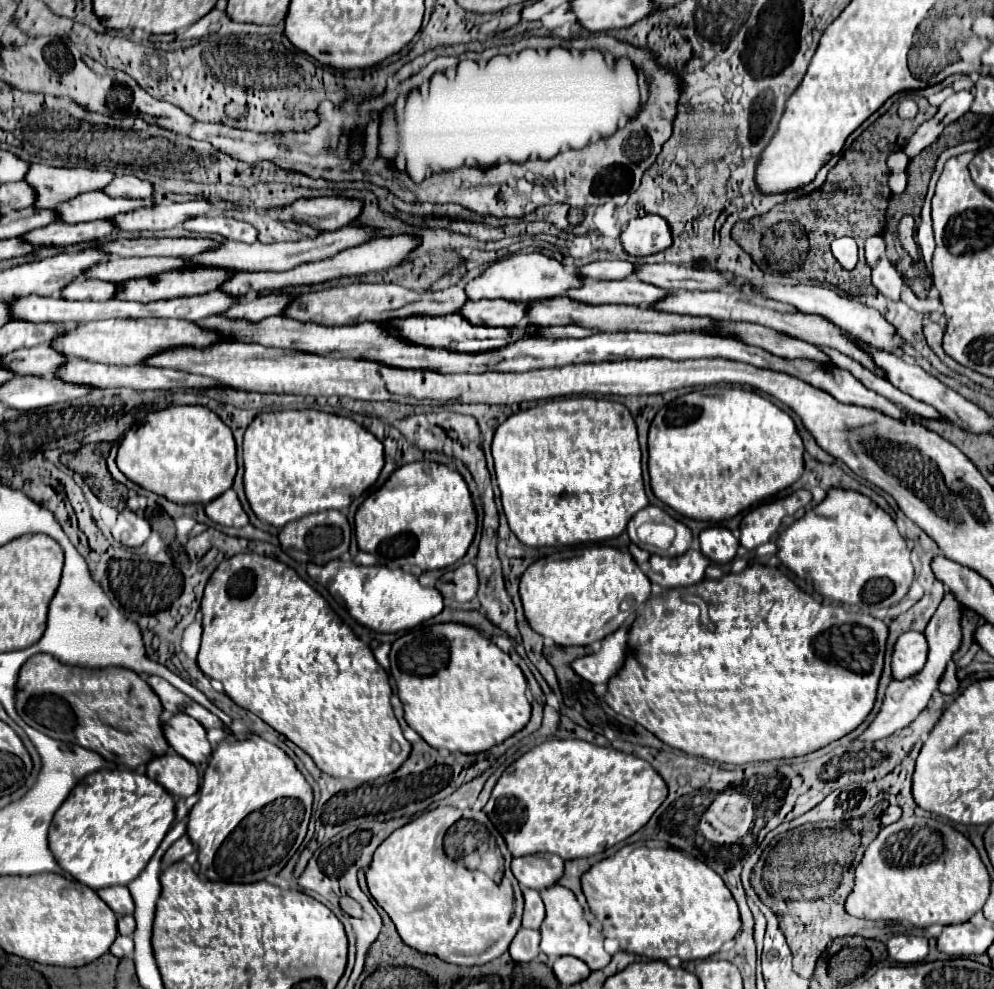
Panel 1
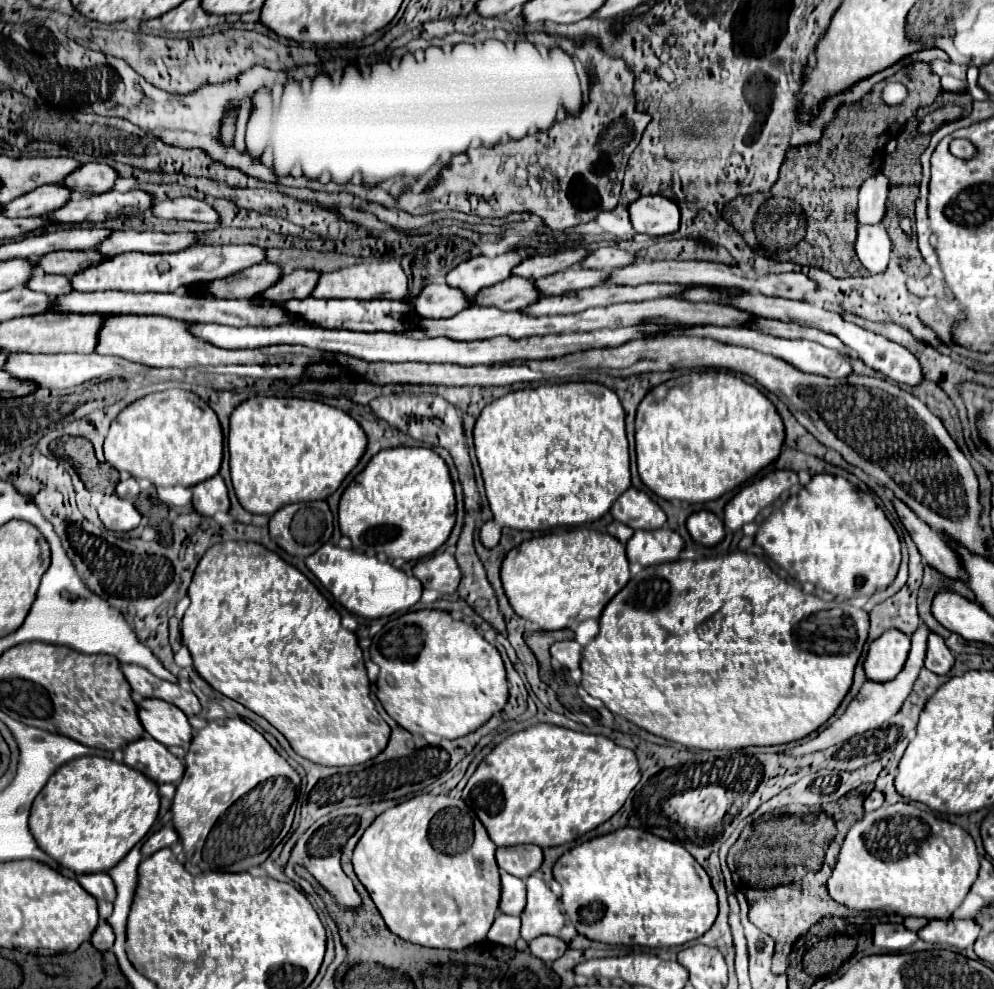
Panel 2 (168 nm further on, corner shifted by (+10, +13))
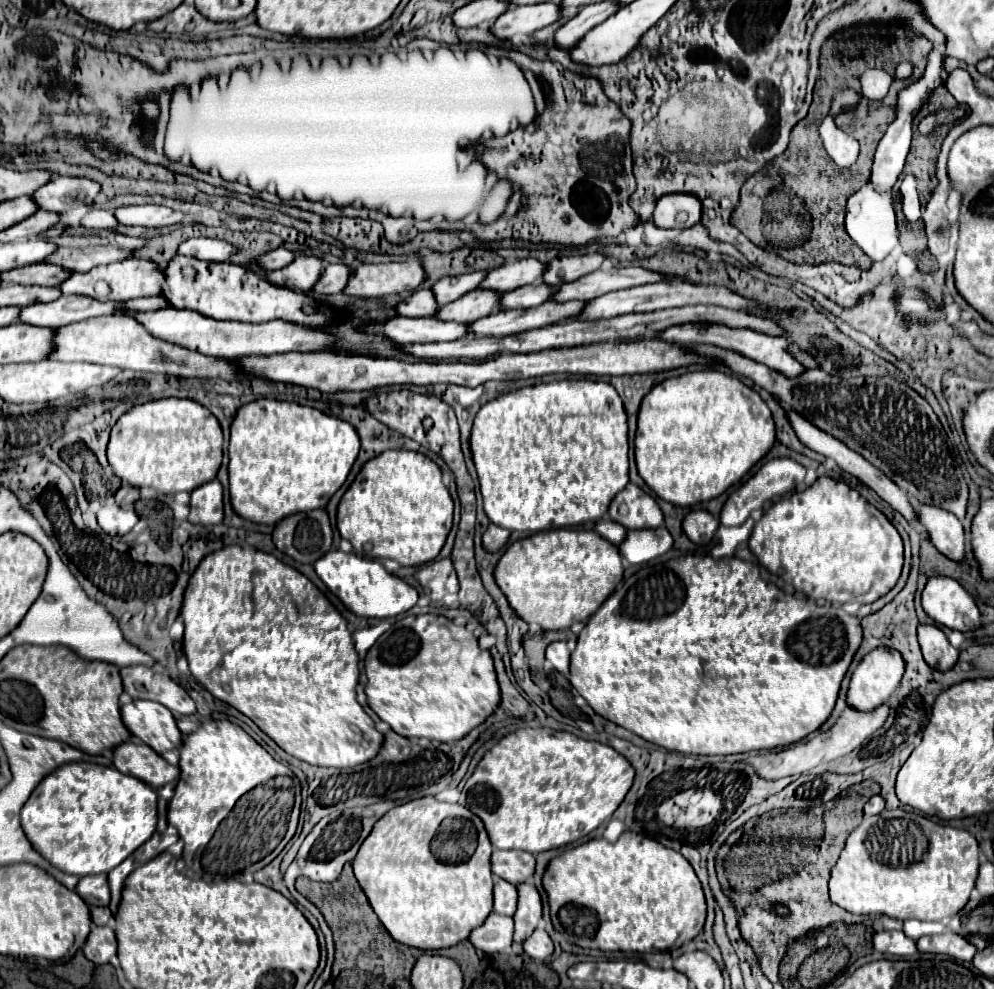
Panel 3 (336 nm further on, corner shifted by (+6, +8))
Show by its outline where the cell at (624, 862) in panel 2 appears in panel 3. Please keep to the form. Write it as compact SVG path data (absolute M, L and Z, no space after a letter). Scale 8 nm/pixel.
M624 831L616 843L592 839L564 851L546 867L544 889L548 893L554 929L564 933L570 943L588 949L626 953L674 951L686 941L692 941L704 929L706 921L706 899L692 865L674 849L632 831Z

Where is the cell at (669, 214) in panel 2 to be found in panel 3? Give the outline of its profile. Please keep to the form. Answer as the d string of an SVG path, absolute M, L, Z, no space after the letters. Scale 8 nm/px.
M672 193L656 201L652 221L660 229L688 229L700 221L702 205L694 195Z

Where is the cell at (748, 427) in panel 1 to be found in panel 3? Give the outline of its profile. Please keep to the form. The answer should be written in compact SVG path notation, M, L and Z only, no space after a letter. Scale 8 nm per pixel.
M696 371L656 385L642 401L635 438L640 477L664 501L694 505L738 483L776 443L776 425L762 397L720 371Z

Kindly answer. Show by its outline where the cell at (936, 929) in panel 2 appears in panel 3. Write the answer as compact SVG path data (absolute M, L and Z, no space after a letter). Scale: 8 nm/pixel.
M942 933L942 935L934 935L934 937L920 937L918 939L918 951L922 953L942 953L954 959L964 959L964 961L972 961L976 947L964 939L962 935L954 935L950 933Z

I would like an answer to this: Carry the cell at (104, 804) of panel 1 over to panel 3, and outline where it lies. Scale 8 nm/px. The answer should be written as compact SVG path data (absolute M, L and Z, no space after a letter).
M68 763L52 771L20 811L34 849L64 873L108 873L156 831L156 793L144 781L98 763Z

